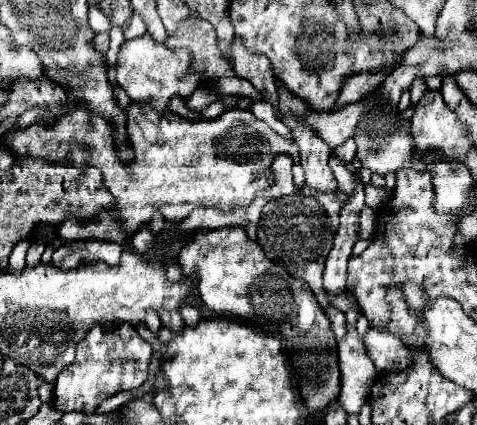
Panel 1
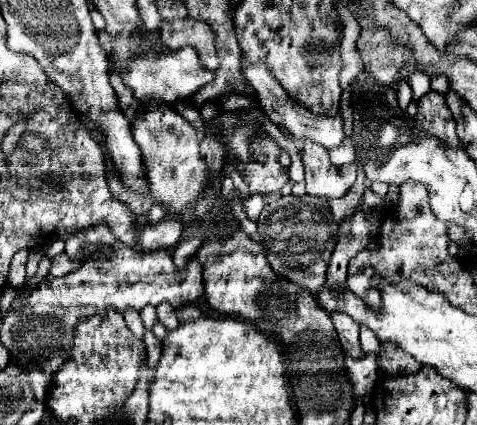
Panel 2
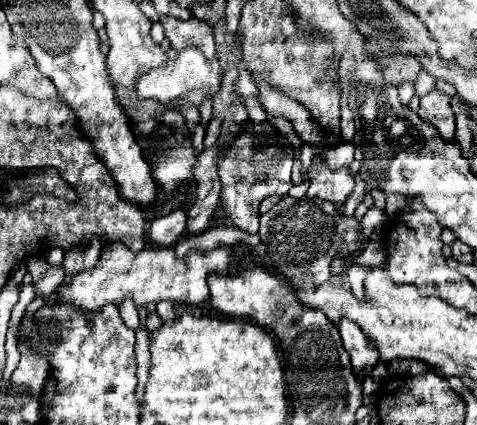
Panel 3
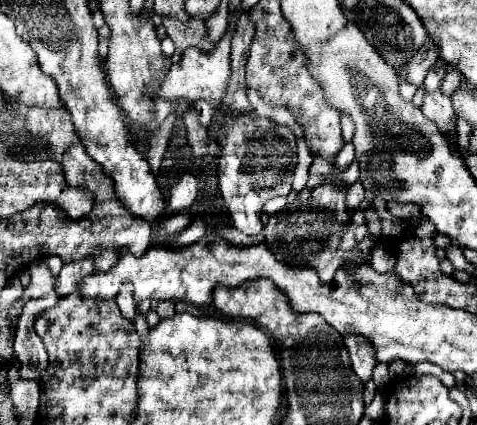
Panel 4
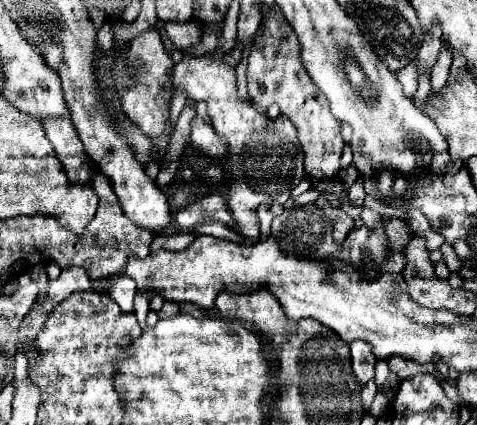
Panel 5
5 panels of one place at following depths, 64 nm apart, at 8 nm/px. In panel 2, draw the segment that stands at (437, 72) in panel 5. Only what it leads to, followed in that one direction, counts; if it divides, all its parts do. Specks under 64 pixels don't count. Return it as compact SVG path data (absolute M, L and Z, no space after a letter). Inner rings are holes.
M414 72L408 84L414 92L414 102L418 102L426 92L430 92L430 76L424 72Z

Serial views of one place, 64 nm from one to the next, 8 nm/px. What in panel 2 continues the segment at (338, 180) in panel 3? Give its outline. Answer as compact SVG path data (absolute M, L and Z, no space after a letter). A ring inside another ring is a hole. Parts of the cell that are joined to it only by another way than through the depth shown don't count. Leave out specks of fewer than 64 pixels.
M308 144L302 150L302 164L306 168L306 192L310 196L340 198L356 180L356 168L346 168L340 176L336 168L332 168L328 150L322 146Z

